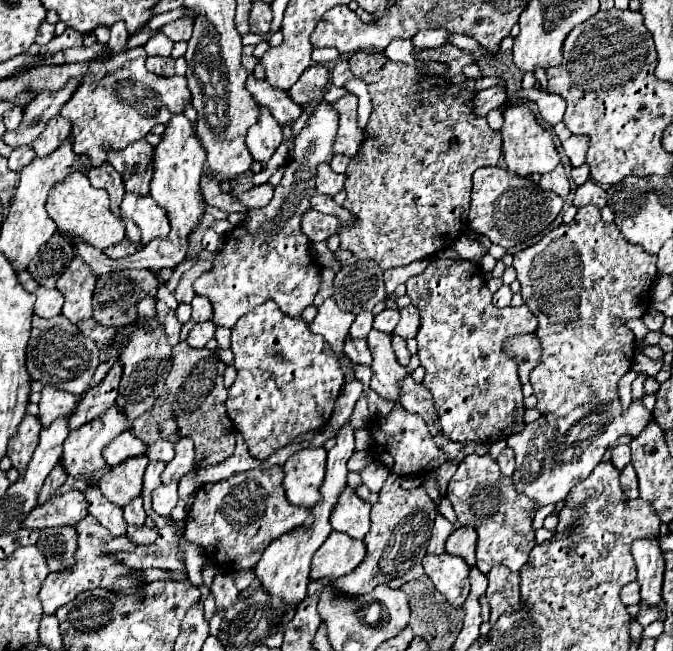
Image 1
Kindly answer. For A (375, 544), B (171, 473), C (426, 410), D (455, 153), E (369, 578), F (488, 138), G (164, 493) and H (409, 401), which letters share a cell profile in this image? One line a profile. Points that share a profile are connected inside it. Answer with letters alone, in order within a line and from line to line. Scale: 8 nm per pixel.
A E
B
C H
D F
G

